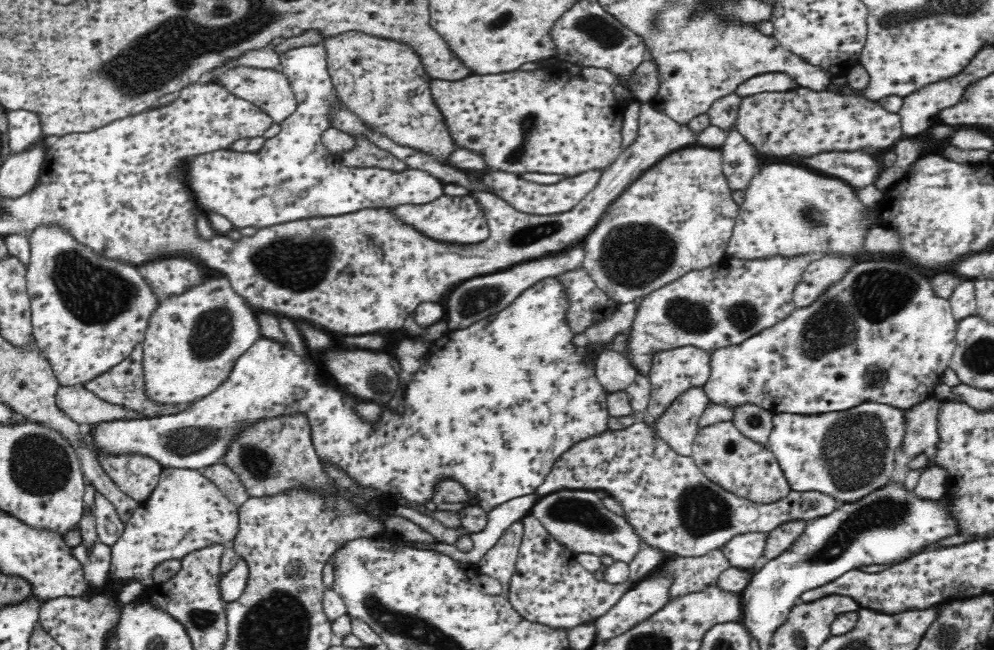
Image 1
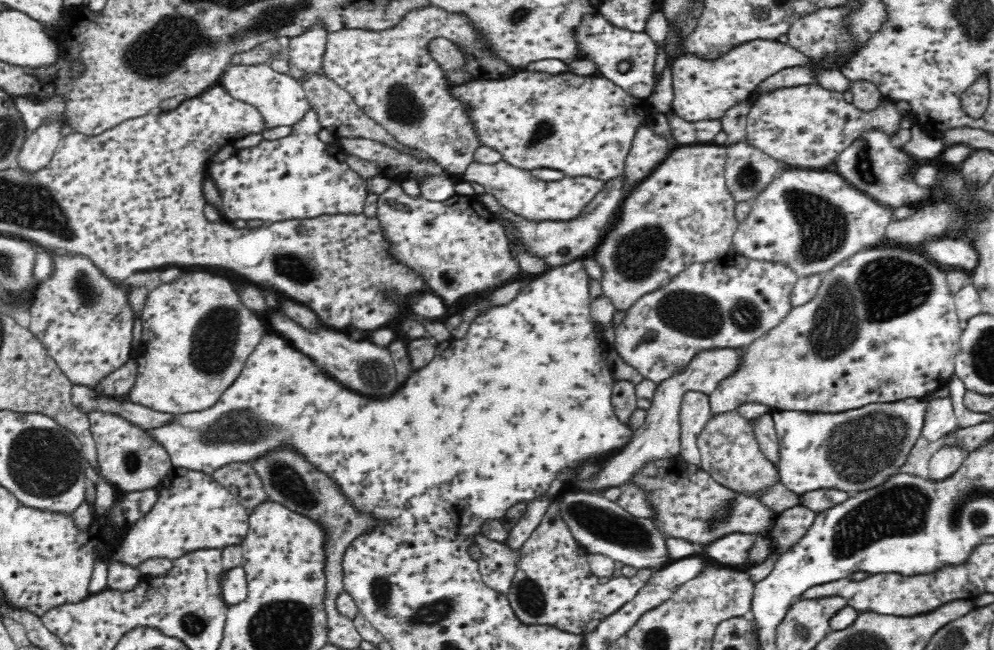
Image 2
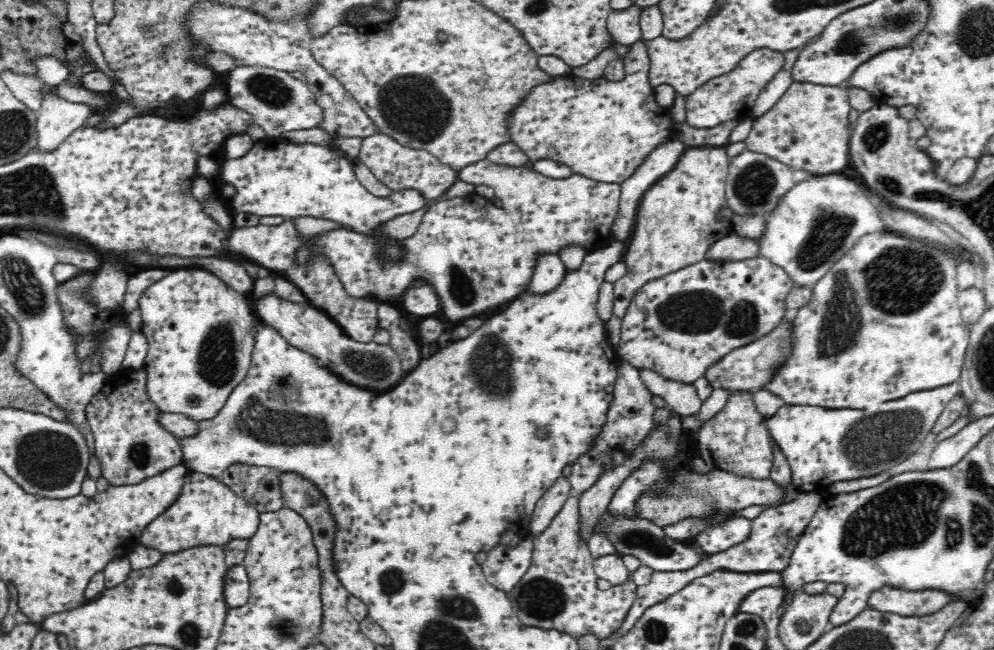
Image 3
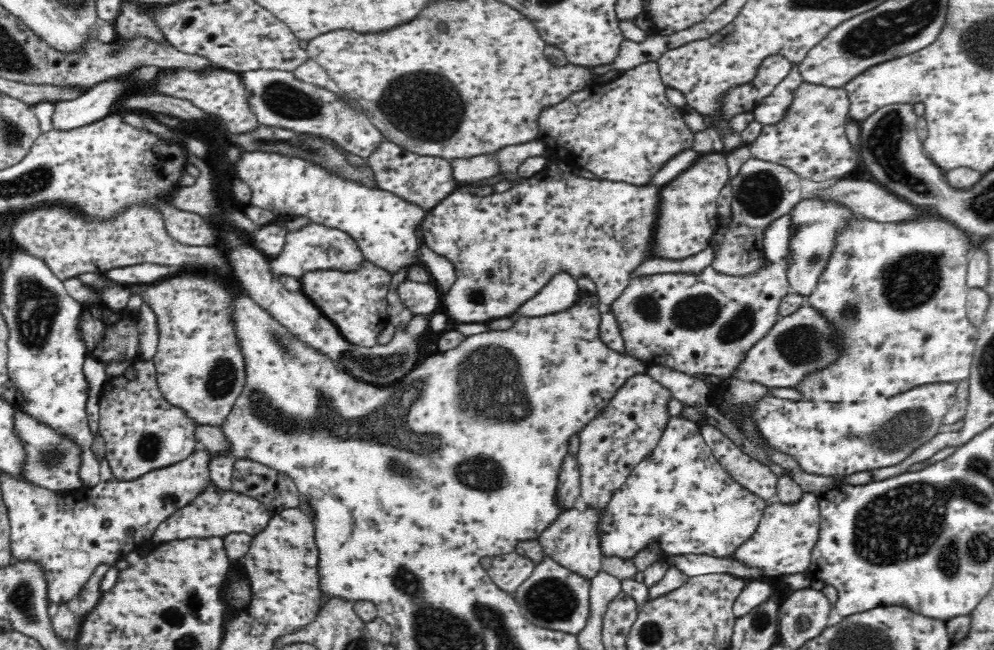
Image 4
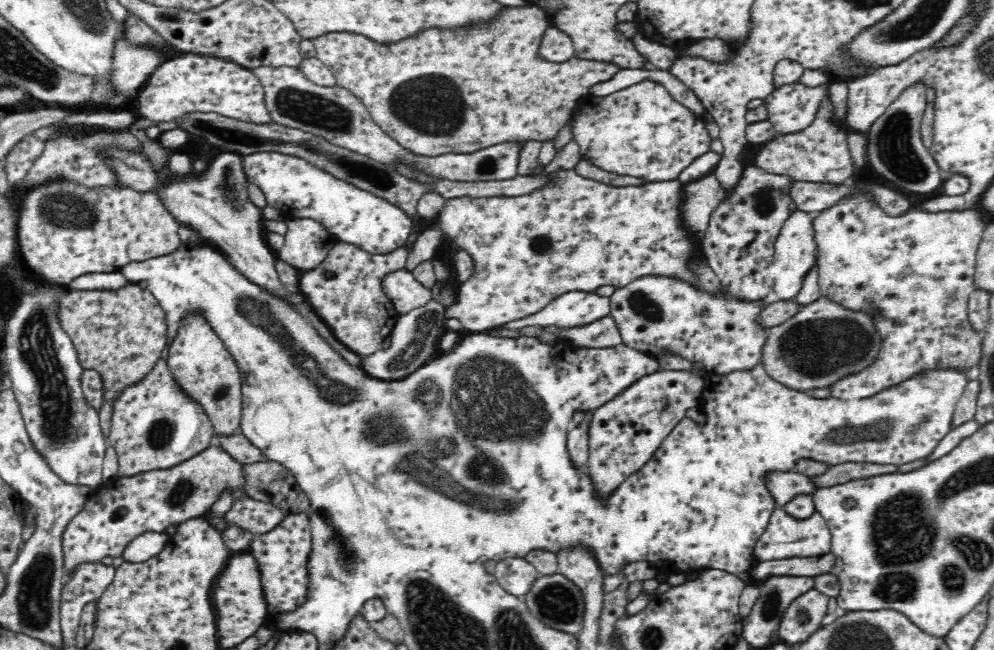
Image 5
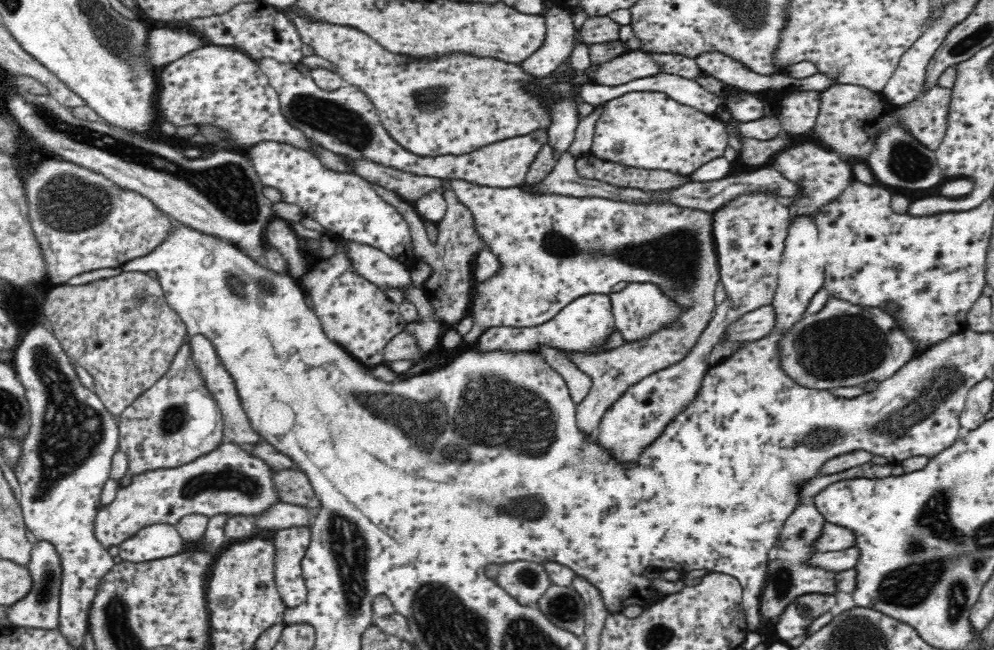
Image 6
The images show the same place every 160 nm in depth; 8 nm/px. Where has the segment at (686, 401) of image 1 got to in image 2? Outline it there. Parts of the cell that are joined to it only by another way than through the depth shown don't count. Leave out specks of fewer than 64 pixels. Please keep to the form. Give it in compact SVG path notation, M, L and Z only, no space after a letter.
M690 391L689 393L685 394L685 396L683 397L682 402L681 402L681 407L680 407L680 412L679 412L679 428L680 428L680 430L679 430L679 454L678 454L678 456L682 457L684 459L684 461L688 461L688 463L698 465L698 467L700 467L700 469L701 469L701 466L699 466L700 451L699 451L699 448L697 447L697 440L698 440L698 436L700 436L700 433L702 432L702 430L704 430L705 424L713 417L713 415L714 414L711 410L711 406L709 403L709 395L698 392L698 391Z

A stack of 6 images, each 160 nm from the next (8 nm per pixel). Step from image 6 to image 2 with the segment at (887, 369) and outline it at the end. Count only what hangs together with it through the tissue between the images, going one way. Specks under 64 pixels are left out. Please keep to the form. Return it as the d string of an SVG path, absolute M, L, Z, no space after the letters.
M708 349L698 351L683 369L662 379L654 389L651 405L646 410L644 424L633 431L629 442L620 449L614 458L606 462L606 468L592 480L592 482L578 482L578 490L594 491L598 494L607 494L615 490L620 484L626 484L629 476L637 471L646 461L662 457L674 457L679 454L679 412L681 402L686 393L698 391L709 395L718 381L723 379L737 367L738 349Z

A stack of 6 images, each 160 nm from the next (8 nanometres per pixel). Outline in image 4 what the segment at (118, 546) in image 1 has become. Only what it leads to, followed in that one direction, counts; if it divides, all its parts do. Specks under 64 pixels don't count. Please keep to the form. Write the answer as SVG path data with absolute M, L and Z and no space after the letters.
M208 479L207 483L186 506L178 507L164 522L158 524L151 536L153 545L167 544L173 541L190 541L191 539L224 539L230 534L248 534L254 537L265 530L270 521L271 513L255 498L232 490L218 490L216 483Z

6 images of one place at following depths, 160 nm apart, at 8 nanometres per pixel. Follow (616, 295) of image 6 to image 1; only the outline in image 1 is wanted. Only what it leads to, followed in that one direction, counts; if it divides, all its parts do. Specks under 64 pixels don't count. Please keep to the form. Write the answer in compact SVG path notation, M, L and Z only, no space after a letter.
M812 253L808 254L797 254L797 255L768 255L766 258L759 259L736 259L734 257L725 257L722 262L718 262L708 268L702 270L693 270L684 274L682 278L678 278L677 281L670 282L666 286L662 286L658 290L646 295L640 301L638 306L638 312L636 312L636 319L631 330L628 331L630 335L630 362L634 361L634 366L640 369L641 374L647 376L649 371L649 360L651 359L651 354L658 349L671 349L672 347L681 346L695 346L696 348L711 351L717 349L718 347L725 347L728 345L733 345L734 343L741 343L745 338L750 338L754 334L758 334L761 330L766 330L770 326L774 326L778 322L789 318L790 314L797 309L797 306L793 303L793 292L795 286L799 283L802 276L803 270L816 258L816 255Z

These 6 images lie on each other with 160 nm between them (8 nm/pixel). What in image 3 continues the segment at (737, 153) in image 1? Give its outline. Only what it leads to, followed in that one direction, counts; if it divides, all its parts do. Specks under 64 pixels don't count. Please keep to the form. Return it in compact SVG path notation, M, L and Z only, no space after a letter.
M748 148L729 159L727 174L725 195L734 213L763 215L772 210L778 199L796 184L786 163Z

